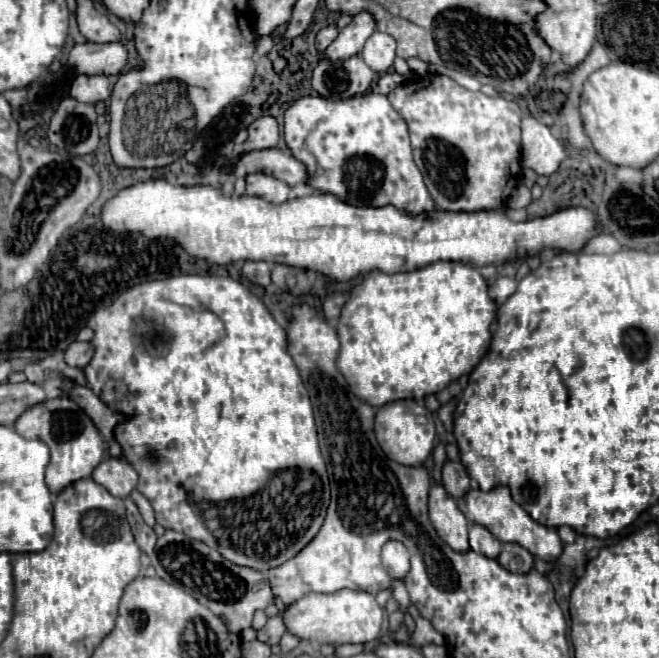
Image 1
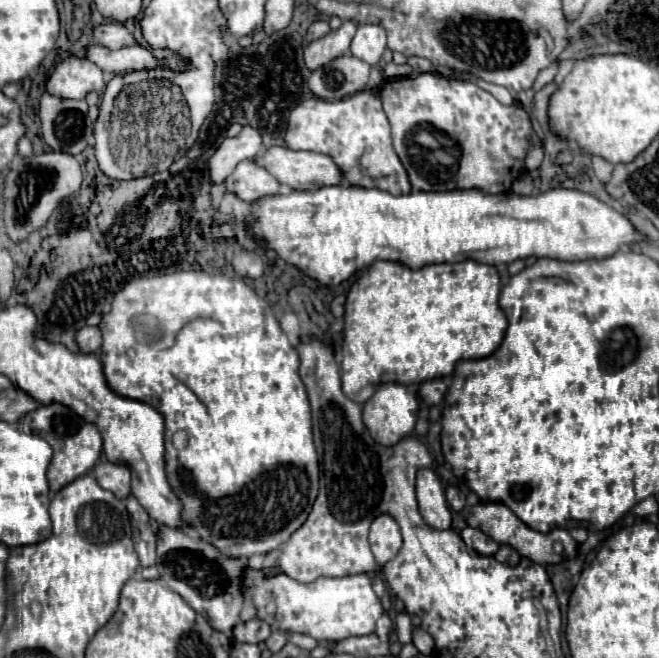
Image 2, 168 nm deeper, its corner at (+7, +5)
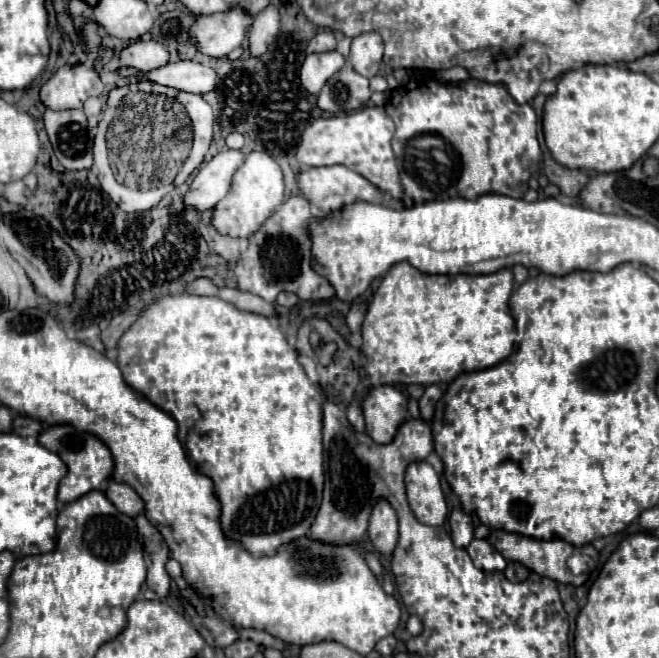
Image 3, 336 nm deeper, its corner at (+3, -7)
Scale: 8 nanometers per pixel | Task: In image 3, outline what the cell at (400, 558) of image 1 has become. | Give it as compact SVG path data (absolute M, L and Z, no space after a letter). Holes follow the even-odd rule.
M379 500L371 512L369 518L369 538L373 542L373 548L389 558L395 550L397 538L399 538L399 526L397 526L397 514L391 508L387 500Z

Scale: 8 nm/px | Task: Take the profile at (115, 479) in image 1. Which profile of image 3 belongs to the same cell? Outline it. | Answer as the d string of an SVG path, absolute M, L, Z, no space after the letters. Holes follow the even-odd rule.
M109 482L107 490L105 490L105 496L119 508L119 512L135 518L139 514L143 514L145 510L145 504L143 500L137 496L137 492L127 486L127 484L119 484L119 482Z

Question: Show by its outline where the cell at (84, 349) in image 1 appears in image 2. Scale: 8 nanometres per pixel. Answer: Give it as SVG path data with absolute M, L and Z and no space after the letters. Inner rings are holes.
M83 326L77 334L75 334L75 342L79 346L81 352L85 354L95 354L99 352L99 346L101 346L101 332L99 328L91 328L91 326Z

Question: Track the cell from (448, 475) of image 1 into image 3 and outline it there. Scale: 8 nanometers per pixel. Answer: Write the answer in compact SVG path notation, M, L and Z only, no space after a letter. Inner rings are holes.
M453 510L449 516L451 526L451 538L457 548L467 548L467 544L473 540L473 520L463 510Z

